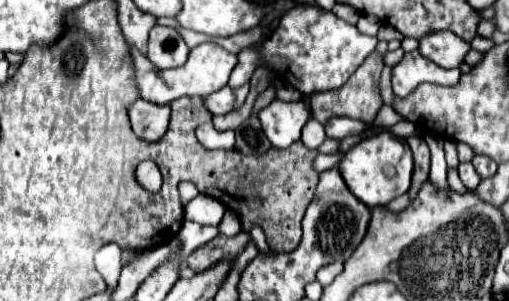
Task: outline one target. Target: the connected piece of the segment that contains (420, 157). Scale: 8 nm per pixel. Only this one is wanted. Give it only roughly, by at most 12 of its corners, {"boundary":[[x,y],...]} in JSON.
{"boundary":[[410,137],[414,175],[410,199],[428,179],[430,151],[422,137]]}

